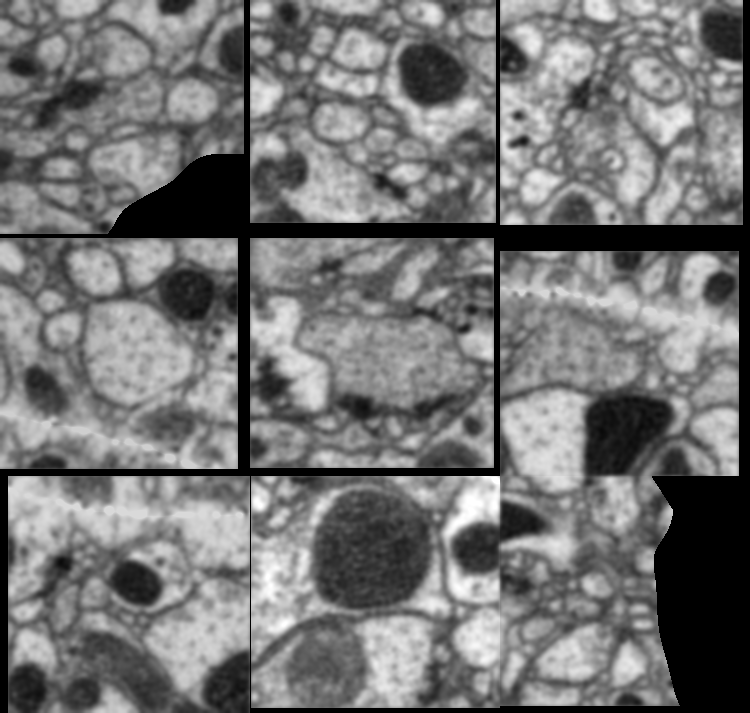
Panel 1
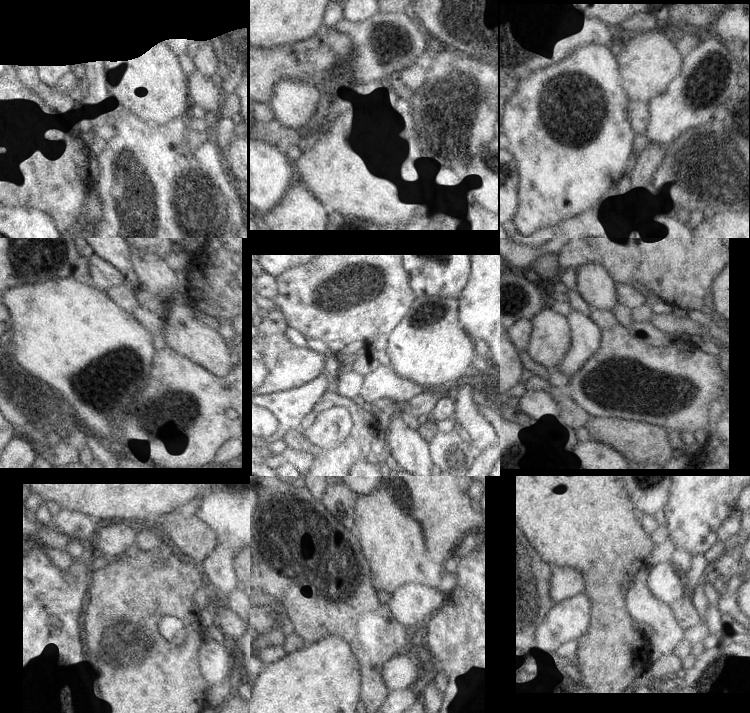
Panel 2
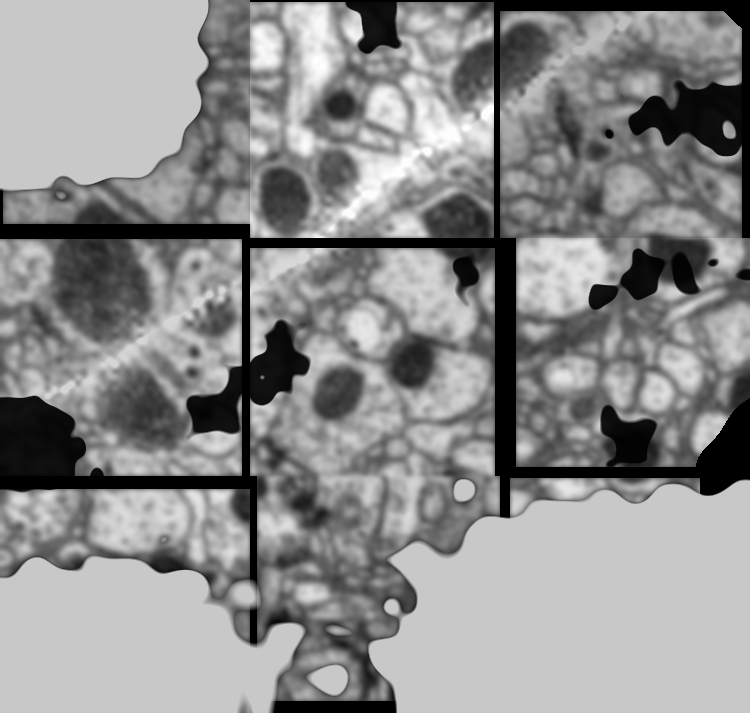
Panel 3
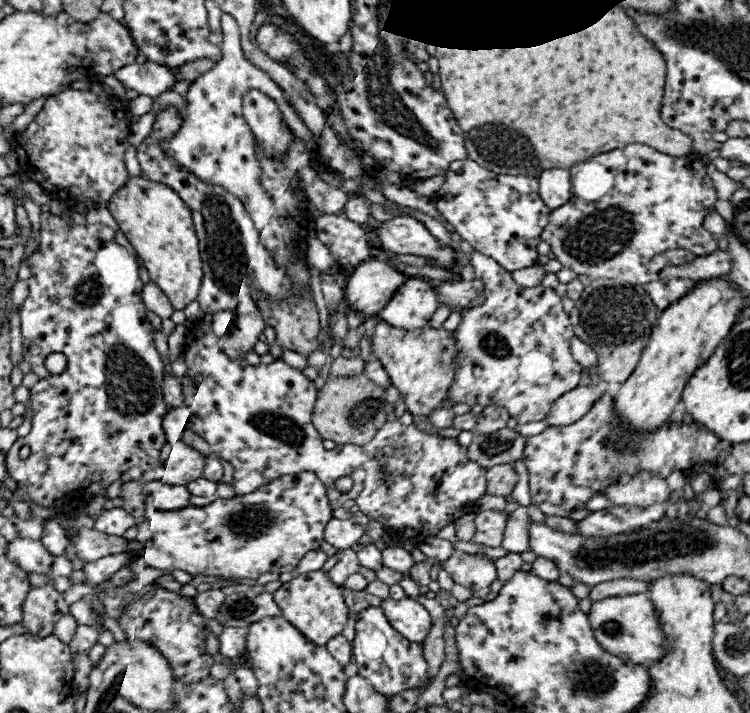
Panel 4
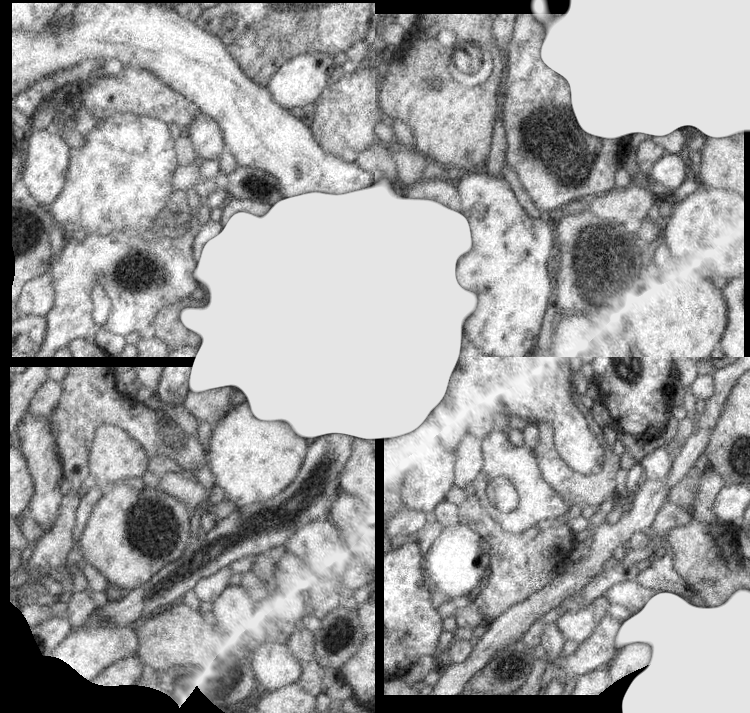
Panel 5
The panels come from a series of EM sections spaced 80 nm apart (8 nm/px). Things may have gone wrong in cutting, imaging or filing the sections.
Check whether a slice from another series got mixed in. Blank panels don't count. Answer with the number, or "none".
4

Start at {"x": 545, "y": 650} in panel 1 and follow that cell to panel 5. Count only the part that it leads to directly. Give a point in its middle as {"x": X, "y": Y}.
{"x": 400, "y": 623}

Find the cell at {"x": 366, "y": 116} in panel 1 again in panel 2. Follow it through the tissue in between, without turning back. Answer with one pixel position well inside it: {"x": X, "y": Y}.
{"x": 593, "y": 287}

